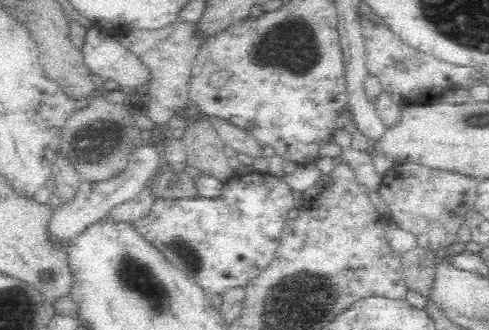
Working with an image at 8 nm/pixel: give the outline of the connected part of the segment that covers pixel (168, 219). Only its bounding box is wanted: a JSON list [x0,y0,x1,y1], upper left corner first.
[128,170,293,297]

